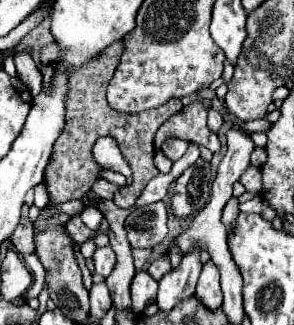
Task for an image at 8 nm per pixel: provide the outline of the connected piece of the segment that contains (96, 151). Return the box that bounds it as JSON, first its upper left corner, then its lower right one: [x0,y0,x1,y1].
[93,137,131,177]

